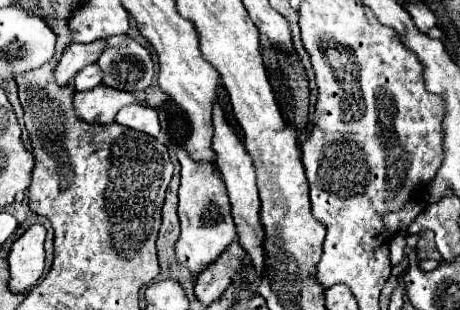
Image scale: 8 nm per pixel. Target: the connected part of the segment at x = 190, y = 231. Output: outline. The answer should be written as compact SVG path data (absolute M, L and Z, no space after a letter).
M170 145L180 161L180 189L178 189L178 219L180 219L180 239L176 243L176 257L182 265L186 265L192 273L192 279L206 269L234 239L234 219L230 215L230 201L224 187L224 181L220 179L220 173L214 169L212 163L194 161L184 147Z

